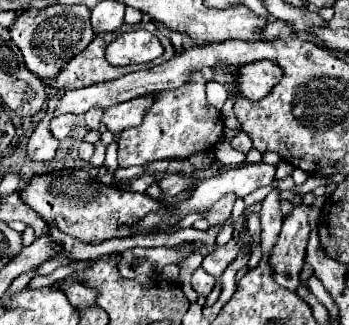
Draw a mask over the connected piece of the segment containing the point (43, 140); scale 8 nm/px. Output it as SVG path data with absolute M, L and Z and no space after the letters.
M54 94L50 98L50 108L46 118L36 126L36 130L32 132L30 140L28 140L28 158L34 162L48 162L54 158L56 148L58 148L58 140L54 140L54 136L48 130L48 124L52 120L52 112L56 108L56 104L60 102L60 94Z

